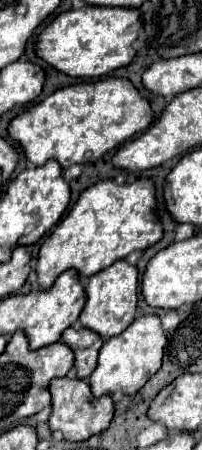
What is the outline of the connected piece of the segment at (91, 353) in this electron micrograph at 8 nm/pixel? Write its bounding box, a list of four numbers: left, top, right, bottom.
[61,327,103,379]

